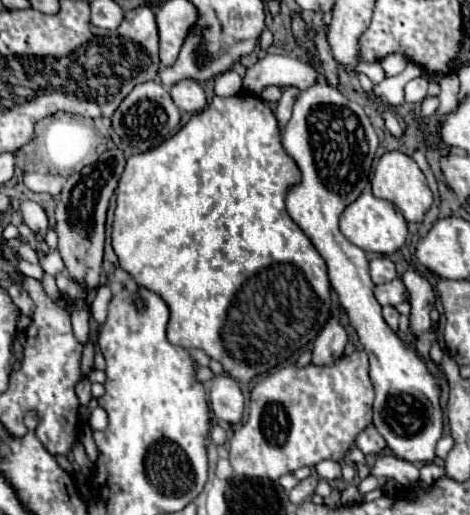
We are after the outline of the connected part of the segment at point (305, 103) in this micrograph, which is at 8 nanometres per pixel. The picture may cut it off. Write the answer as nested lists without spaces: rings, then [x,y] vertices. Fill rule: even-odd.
[[[320,75],[312,87],[300,91],[292,119],[282,133],[282,147],[294,159],[302,175],[300,181],[288,189],[286,211],[326,261],[332,291],[370,357],[370,379],[376,391],[374,425],[396,457],[410,463],[432,463],[436,457],[434,447],[444,431],[440,407],[442,381],[432,375],[416,351],[386,325],[382,307],[374,299],[376,285],[370,279],[366,253],[350,243],[338,227],[340,213],[356,201],[368,185],[372,159],[378,149],[378,135],[364,109],[344,97]]]

